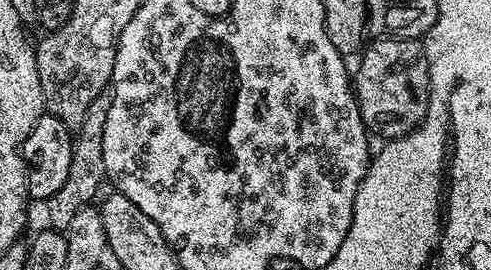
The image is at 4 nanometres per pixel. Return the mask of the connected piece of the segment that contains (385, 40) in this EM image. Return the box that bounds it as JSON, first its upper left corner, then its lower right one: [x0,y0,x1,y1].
[352,37,430,139]

